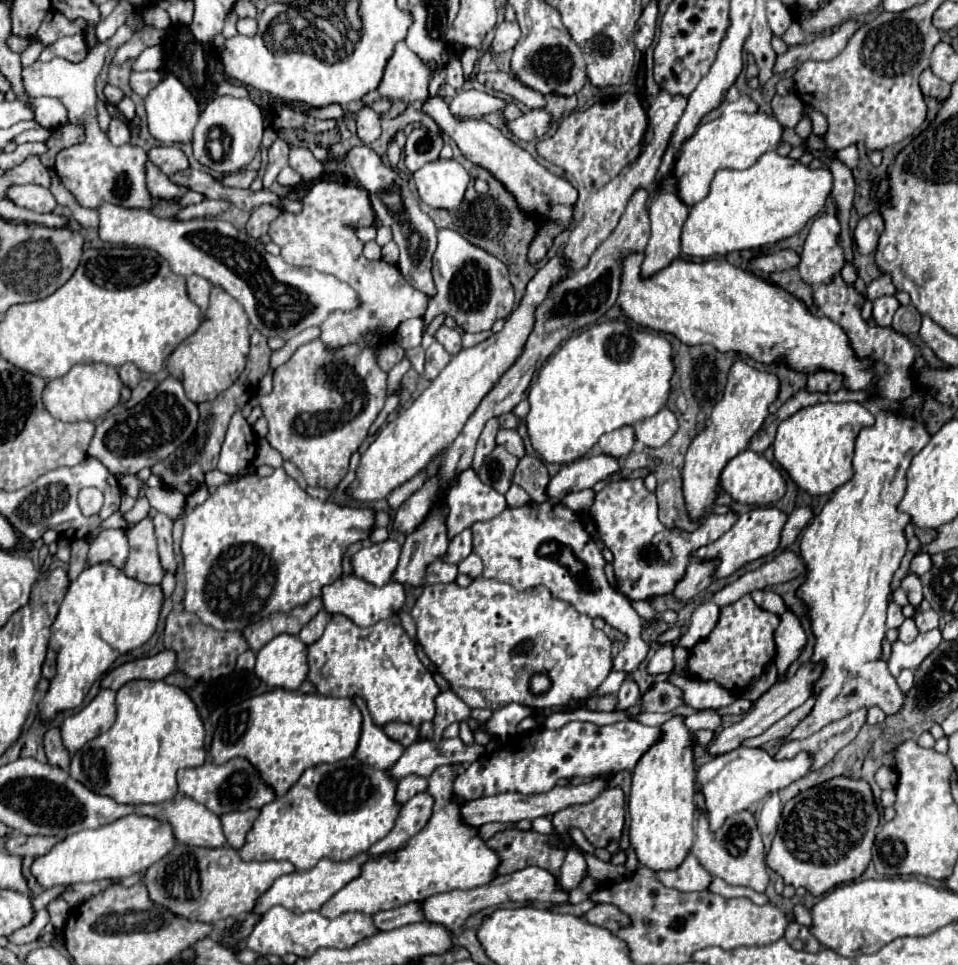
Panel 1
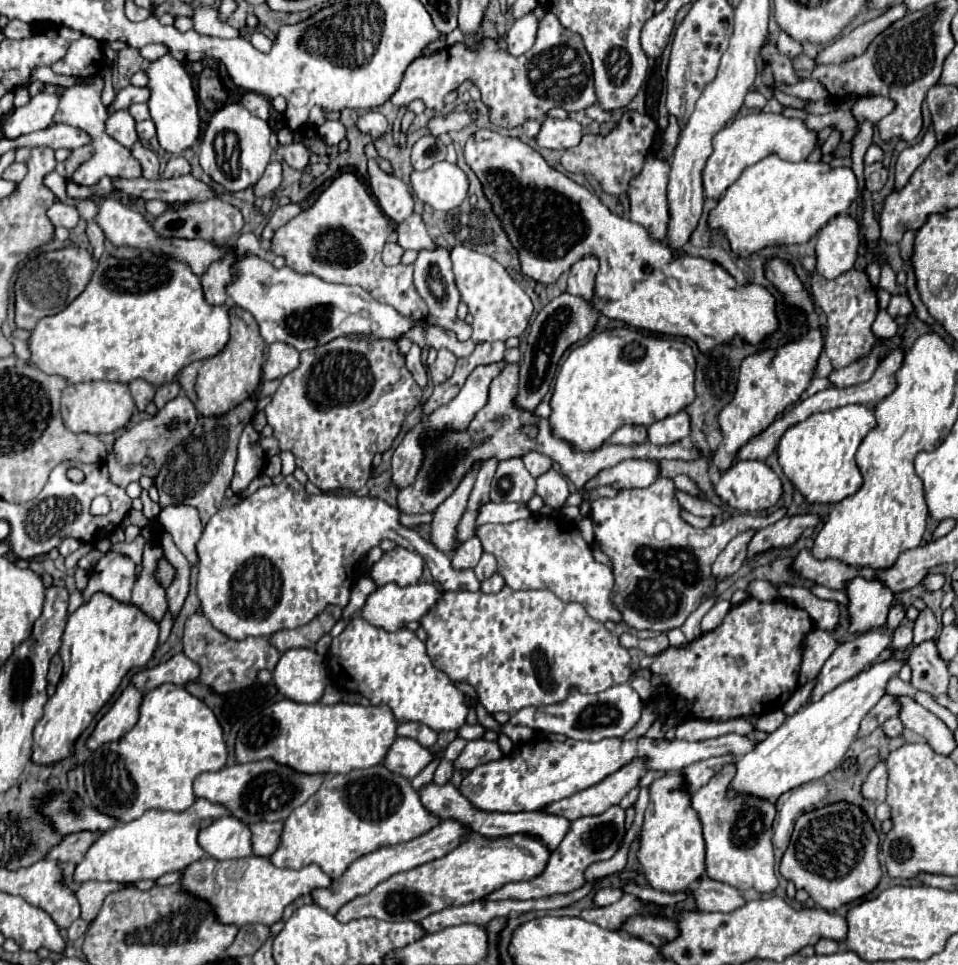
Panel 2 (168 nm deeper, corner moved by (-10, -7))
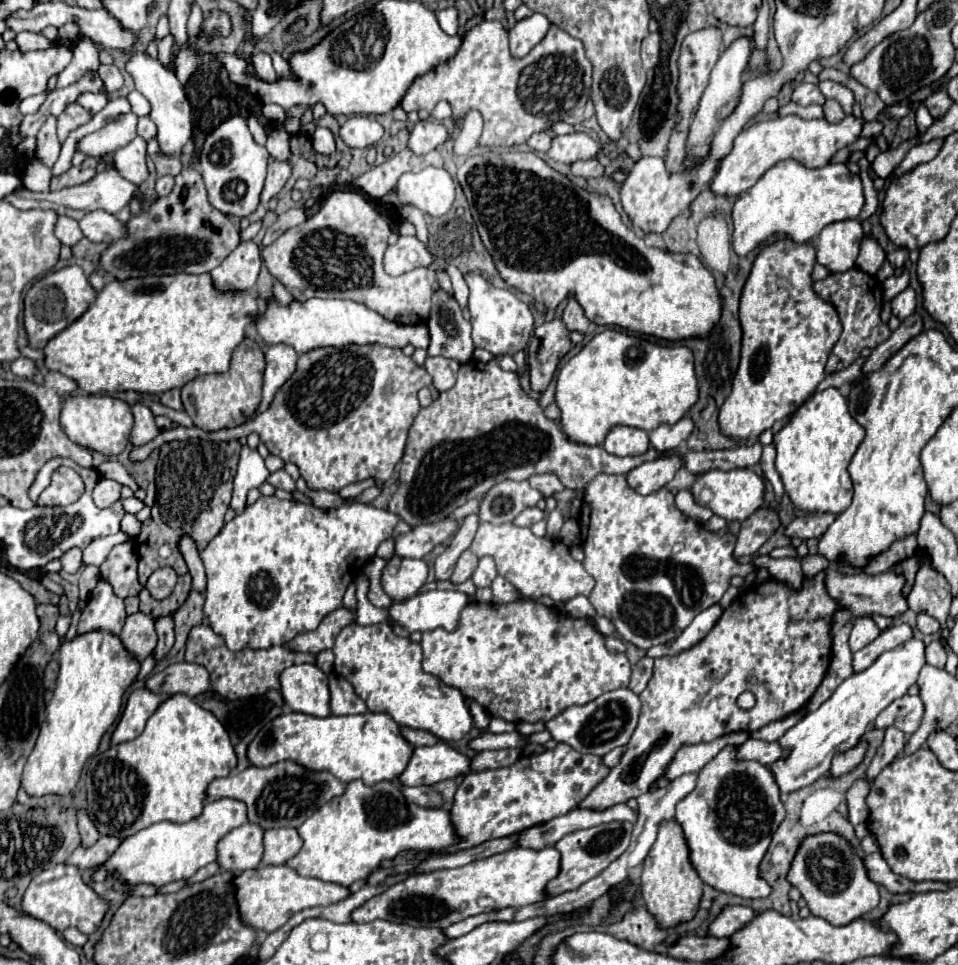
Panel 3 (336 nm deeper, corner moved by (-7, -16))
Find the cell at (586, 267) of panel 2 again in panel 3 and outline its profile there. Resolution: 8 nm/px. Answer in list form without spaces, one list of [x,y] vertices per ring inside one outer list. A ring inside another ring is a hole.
[[[568,300],[568,306],[564,308],[564,314],[562,314],[562,320],[564,320],[564,324],[566,324],[566,328],[570,330],[570,332],[580,332],[580,334],[584,334],[586,330],[588,330],[588,326],[590,326],[590,322],[588,322],[588,318],[584,316],[584,310],[576,304],[576,300]]]

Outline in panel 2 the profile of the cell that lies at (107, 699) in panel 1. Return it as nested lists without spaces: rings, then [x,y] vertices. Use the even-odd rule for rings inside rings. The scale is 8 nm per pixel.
[[[127,687],[119,699],[111,705],[111,709],[97,721],[93,733],[87,737],[85,745],[89,751],[95,751],[103,743],[121,739],[139,719],[139,703],[143,699],[141,691],[135,691],[135,687]]]

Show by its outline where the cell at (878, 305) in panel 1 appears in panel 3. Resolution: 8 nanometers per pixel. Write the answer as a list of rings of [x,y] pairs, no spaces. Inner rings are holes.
[[[906,288],[904,292],[900,292],[894,300],[892,300],[892,314],[898,316],[900,320],[904,320],[906,316],[914,314],[916,310],[916,292],[914,288]]]

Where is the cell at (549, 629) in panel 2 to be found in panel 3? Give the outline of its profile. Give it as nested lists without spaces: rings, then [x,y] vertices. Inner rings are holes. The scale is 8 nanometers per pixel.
[[[530,600],[512,604],[472,602],[460,614],[456,632],[444,632],[444,628],[430,630],[424,632],[420,644],[424,650],[422,668],[426,672],[438,676],[448,686],[458,688],[466,698],[474,698],[490,716],[508,722],[548,722],[568,706],[588,704],[608,690],[626,688],[632,672],[626,654],[610,654],[604,646],[604,636],[590,620],[576,620]]]

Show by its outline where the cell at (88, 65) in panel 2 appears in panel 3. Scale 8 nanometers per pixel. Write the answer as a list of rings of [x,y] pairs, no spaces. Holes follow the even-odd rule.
[[[80,38],[78,44],[74,46],[74,58],[70,66],[58,74],[58,88],[66,88],[74,84],[76,80],[80,80],[80,76],[84,76],[84,72],[98,70],[98,66],[100,62],[94,42],[88,38]]]

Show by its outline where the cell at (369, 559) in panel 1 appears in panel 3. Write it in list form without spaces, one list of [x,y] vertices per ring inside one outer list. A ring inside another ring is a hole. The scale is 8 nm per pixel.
[[[394,556],[384,568],[382,584],[392,600],[406,600],[414,596],[428,578],[428,566],[424,560],[412,560]]]

